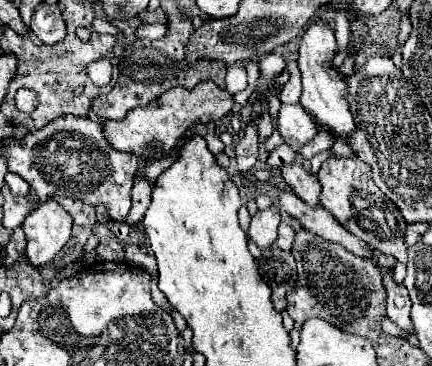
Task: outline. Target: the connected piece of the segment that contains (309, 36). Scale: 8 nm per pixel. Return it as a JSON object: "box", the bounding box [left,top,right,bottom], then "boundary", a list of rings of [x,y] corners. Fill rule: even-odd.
{"box":[299,20,355,138],"boundary":[[[317,20],[313,24],[309,24],[309,28],[305,30],[303,38],[301,38],[301,46],[299,46],[299,70],[301,70],[301,78],[303,78],[303,94],[301,94],[301,106],[309,112],[315,114],[315,118],[319,118],[319,122],[323,124],[325,130],[333,132],[335,136],[343,136],[347,138],[353,130],[355,130],[355,122],[353,116],[349,112],[349,104],[345,100],[347,88],[343,82],[343,76],[337,72],[337,68],[333,66],[333,54],[335,54],[335,34],[333,30],[327,26],[327,22]]]}

